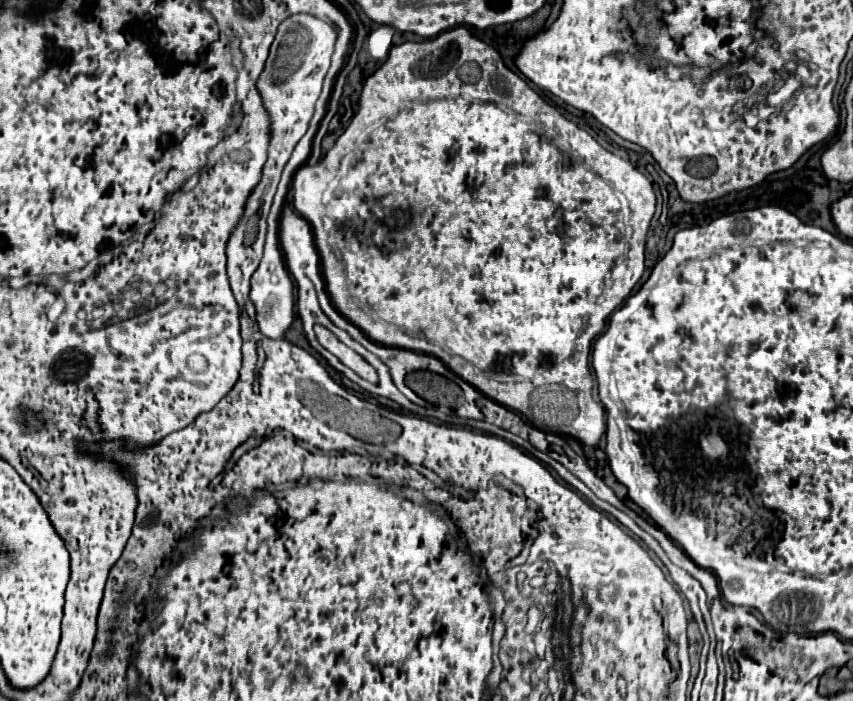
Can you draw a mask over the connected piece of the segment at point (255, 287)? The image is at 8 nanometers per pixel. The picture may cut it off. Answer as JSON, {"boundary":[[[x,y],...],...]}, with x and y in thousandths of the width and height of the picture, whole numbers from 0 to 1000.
{"boundary":[[[321,284],[319,295],[324,295],[324,301],[317,301],[317,310],[314,310],[314,335],[319,341],[312,341],[312,350],[309,350],[312,364],[307,367],[305,381],[295,392],[295,412],[293,412],[293,427],[300,438],[302,466],[312,481],[319,481],[319,484],[332,482],[335,469],[345,458],[345,407],[342,407],[342,398],[335,387],[331,364],[319,364],[324,355],[324,347],[326,347],[326,341],[321,341],[321,335],[326,335],[326,310],[328,310],[331,292],[333,290],[324,290],[324,284]]]}

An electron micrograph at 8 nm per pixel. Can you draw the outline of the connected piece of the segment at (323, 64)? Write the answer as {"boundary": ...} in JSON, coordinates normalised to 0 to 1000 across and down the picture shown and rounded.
{"boundary":[[[342,21],[328,33],[324,56],[317,67],[309,101],[300,116],[300,127],[307,138],[309,155],[317,167],[317,204],[314,227],[307,238],[307,255],[295,270],[291,290],[286,292],[319,292],[328,247],[340,227],[342,213],[361,184],[361,173],[368,161],[368,147],[377,127],[377,113],[387,96],[387,78],[392,70],[394,44],[387,33],[366,21]]]}

